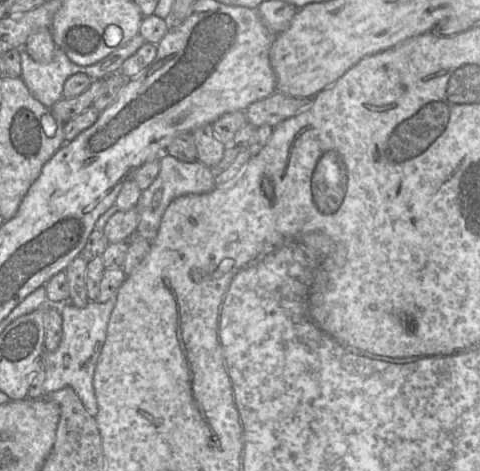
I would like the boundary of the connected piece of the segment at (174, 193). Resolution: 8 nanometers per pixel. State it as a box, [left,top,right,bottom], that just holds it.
[136,154,216,242]

